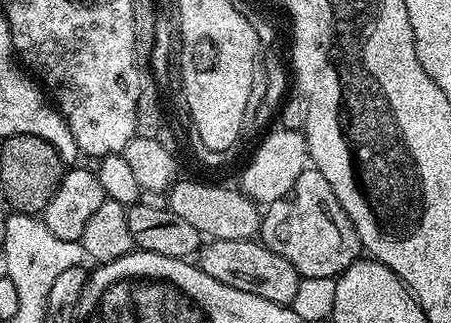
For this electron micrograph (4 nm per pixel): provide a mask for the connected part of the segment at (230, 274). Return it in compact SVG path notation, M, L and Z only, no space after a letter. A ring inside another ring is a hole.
M209 239L198 253L198 267L210 278L222 282L222 286L234 286L234 290L246 290L246 294L258 294L275 304L292 305L302 277L282 254L274 254L259 239L214 240Z

